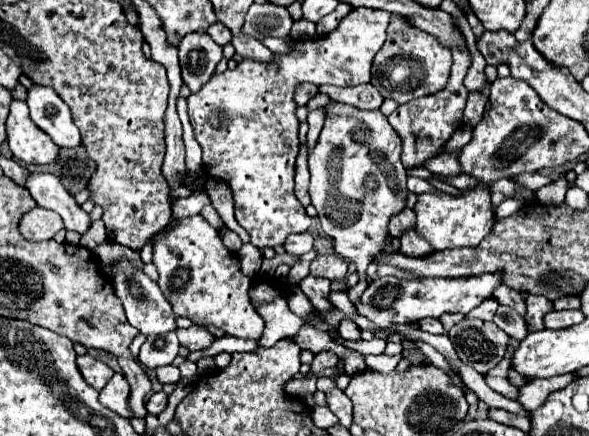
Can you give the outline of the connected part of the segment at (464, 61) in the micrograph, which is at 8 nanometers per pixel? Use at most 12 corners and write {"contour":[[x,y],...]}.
{"contour":[[454,48],[452,76],[440,92],[388,116],[402,138],[402,164],[420,168],[462,126],[472,66]]}

